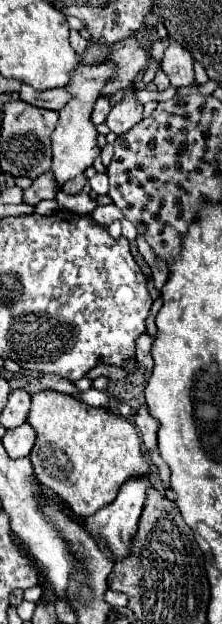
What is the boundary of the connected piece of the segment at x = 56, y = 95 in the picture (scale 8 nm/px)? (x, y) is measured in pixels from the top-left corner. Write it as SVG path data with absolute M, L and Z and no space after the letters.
M21 85L19 99L25 103L31 103L35 107L61 111L65 101L69 101L69 93L65 89L49 89L49 91L35 91L29 85Z

